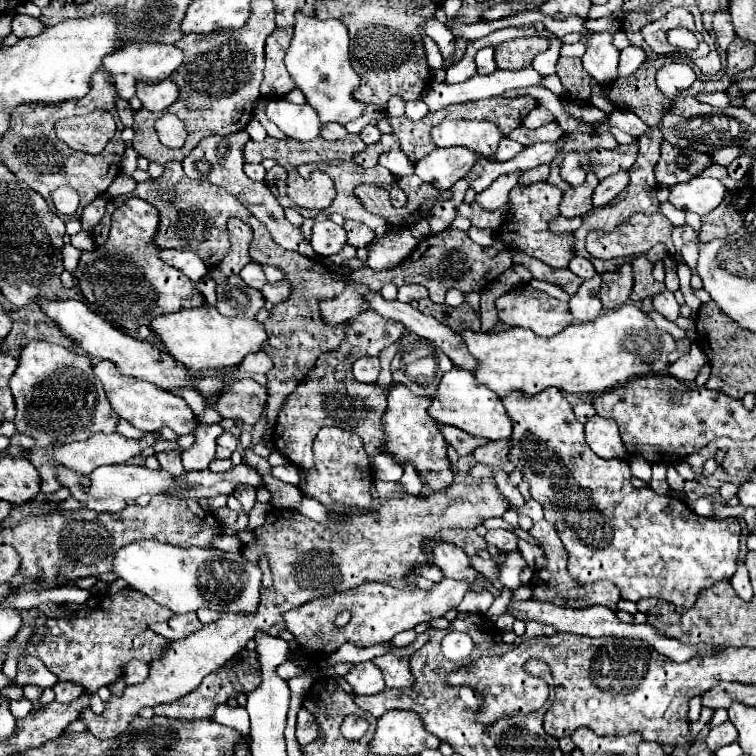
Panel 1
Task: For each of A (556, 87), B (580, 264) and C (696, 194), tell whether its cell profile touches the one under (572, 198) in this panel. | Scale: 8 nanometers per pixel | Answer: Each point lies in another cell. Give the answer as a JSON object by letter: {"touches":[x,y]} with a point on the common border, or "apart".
{"A":"apart","B":"apart","C":"apart"}

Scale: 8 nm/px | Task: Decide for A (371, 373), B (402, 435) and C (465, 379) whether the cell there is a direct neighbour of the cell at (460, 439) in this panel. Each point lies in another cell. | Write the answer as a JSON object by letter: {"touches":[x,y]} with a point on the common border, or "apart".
{"A":"apart","B":{"touches":[442,436]},"C":{"touches":[465,432]}}

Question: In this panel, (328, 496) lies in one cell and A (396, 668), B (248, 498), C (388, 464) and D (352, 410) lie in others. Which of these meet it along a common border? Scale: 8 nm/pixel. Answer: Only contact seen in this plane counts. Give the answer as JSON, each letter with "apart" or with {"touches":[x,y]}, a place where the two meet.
{"A":"apart","B":"apart","C":{"touches":[371,469]},"D":{"touches":[341,429]}}

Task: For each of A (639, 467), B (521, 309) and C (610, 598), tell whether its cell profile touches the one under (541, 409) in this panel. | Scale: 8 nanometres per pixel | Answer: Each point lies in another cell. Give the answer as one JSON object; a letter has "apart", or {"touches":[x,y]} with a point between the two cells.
{"A":{"touches":[630,468]},"B":"apart","C":{"touches":[567,562]}}

